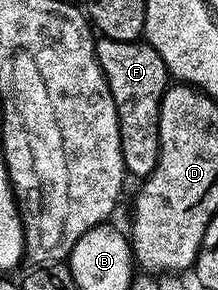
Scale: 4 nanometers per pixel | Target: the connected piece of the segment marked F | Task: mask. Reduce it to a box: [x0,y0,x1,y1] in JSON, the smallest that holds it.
[94,37,168,176]

